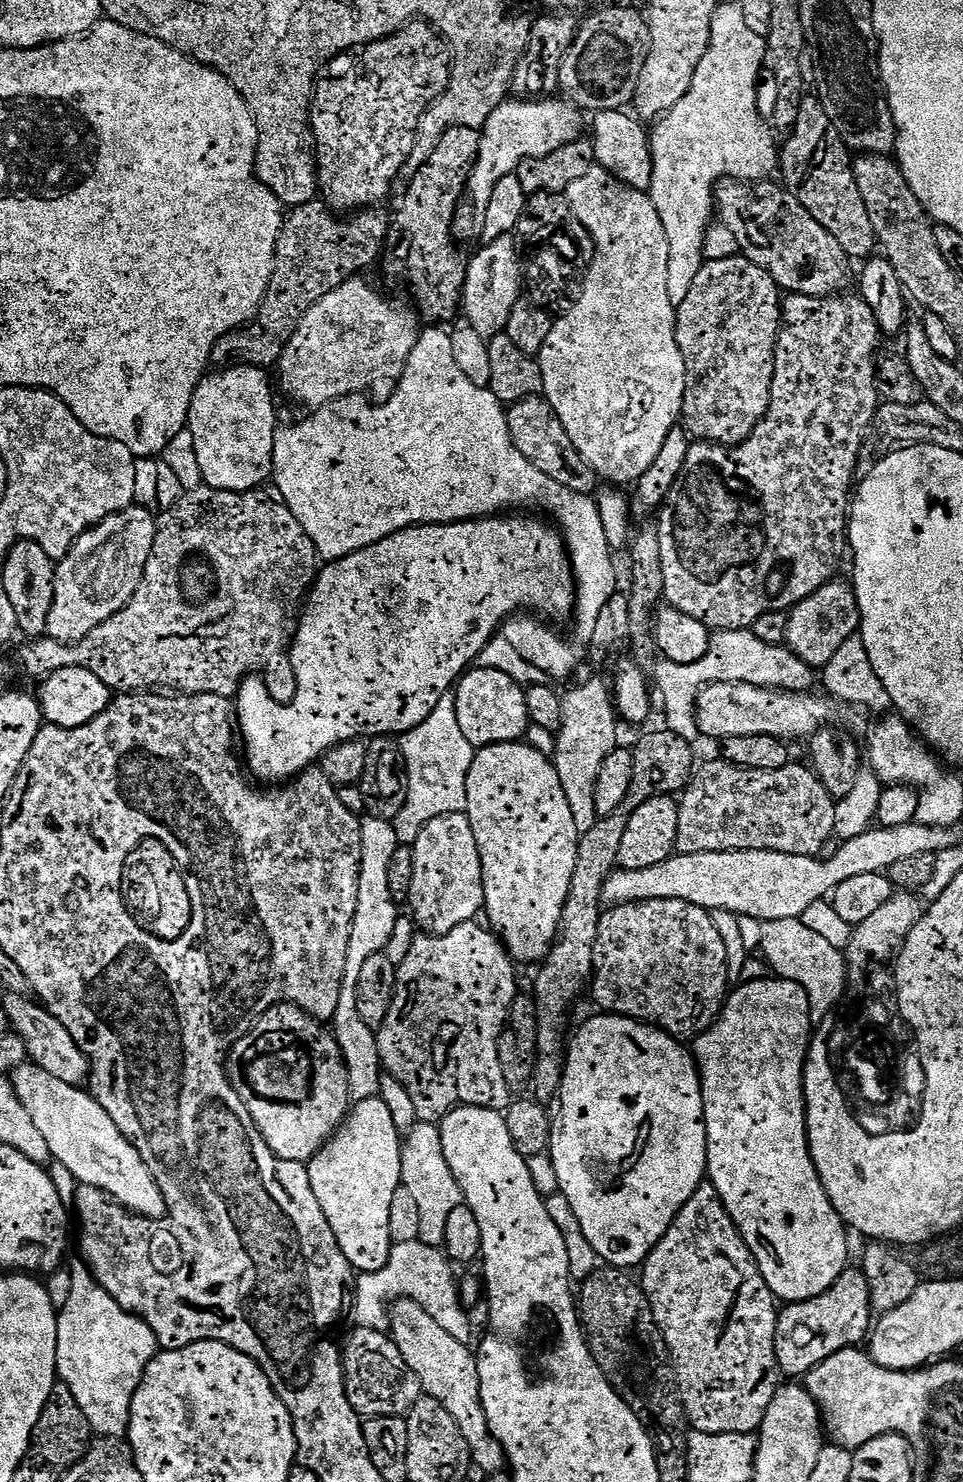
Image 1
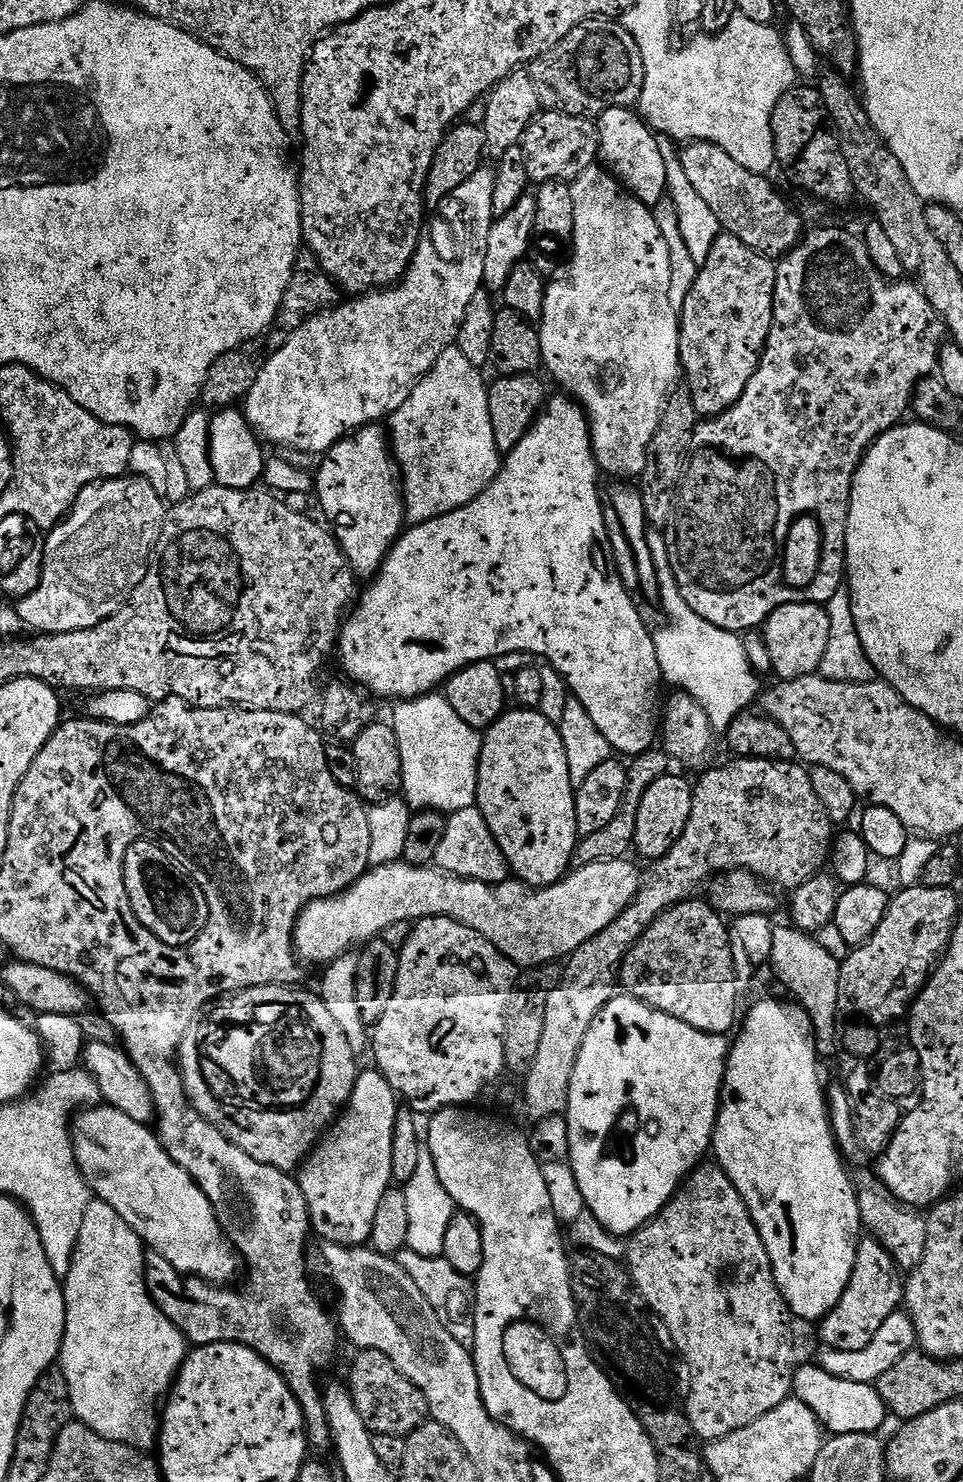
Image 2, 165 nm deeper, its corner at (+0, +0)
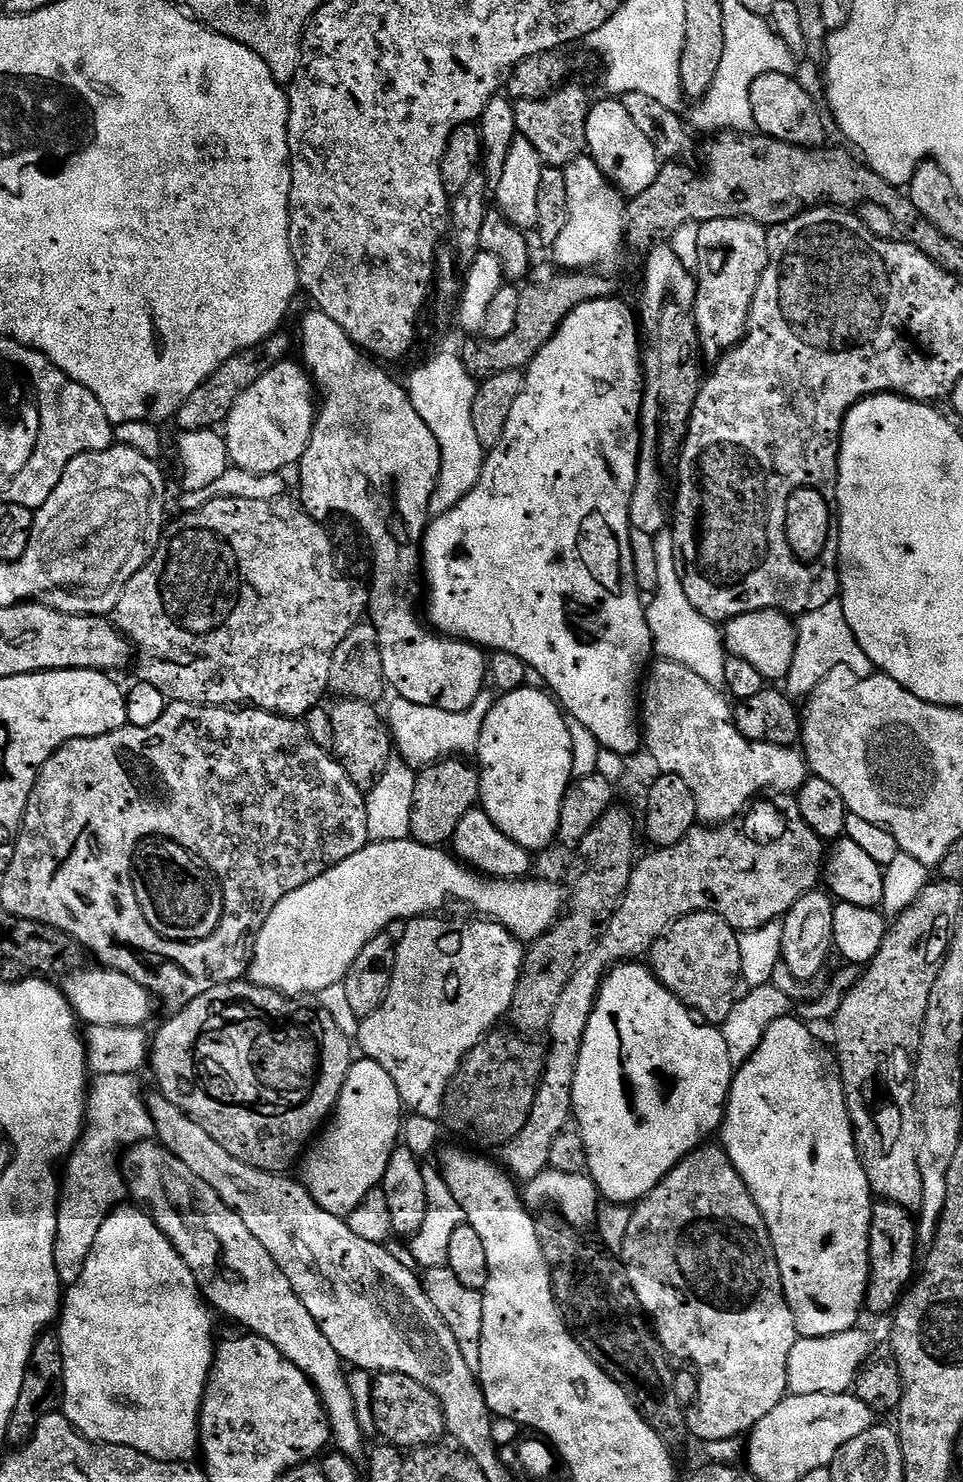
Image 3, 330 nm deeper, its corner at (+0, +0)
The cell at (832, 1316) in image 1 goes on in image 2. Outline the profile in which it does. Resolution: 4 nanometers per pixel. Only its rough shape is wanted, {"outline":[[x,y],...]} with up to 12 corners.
{"outline":[[877,1240],[834,1310],[819,1321],[828,1350],[862,1350],[904,1302],[906,1280]]}

